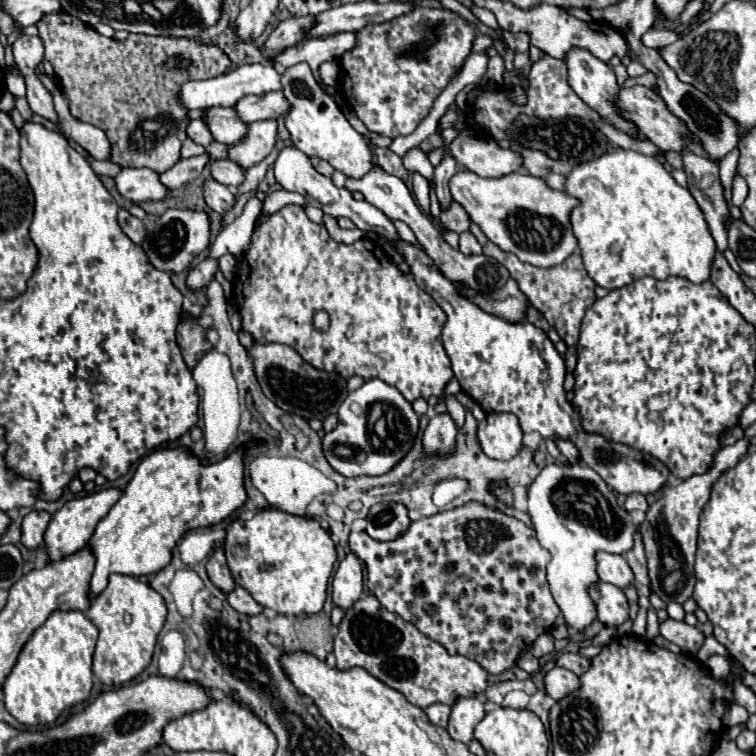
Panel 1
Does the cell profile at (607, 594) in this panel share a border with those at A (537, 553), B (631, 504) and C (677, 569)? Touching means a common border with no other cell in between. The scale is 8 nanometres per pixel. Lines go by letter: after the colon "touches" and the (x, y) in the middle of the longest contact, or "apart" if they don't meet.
A: apart
B: apart
C: apart

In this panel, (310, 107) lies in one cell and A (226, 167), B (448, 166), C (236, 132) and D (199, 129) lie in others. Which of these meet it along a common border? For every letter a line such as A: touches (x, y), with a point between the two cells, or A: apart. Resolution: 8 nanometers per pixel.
A: apart
B: apart
C: apart
D: apart

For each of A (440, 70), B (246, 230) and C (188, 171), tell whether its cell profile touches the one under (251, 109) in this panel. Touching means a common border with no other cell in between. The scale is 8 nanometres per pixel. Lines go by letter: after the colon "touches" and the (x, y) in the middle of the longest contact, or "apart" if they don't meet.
A: apart
B: apart
C: apart

